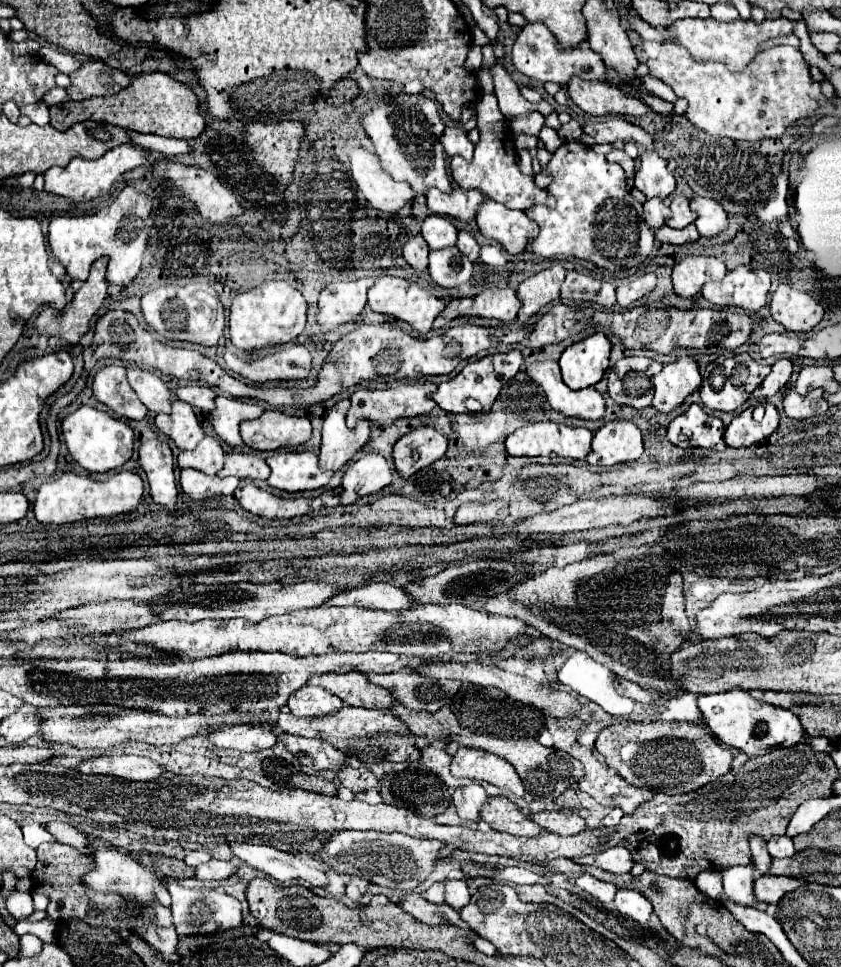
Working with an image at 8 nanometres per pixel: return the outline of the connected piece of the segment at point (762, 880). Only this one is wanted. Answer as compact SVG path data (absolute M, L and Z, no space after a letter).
M766 875L766 877L758 877L754 883L754 895L758 901L766 901L766 903L778 903L782 899L782 895L798 889L806 885L806 881L802 879L794 879L794 877L774 877L774 875Z

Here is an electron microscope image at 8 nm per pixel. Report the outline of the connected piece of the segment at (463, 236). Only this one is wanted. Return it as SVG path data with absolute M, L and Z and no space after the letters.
M460 231L460 233L458 233L458 243L456 243L456 247L458 247L472 263L478 261L480 245L476 243L476 237L474 237L470 231Z

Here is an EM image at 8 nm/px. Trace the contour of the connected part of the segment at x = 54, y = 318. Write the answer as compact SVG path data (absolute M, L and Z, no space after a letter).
M100 257L98 261L94 261L94 265L92 265L92 269L90 269L88 281L82 283L80 291L74 295L72 303L70 303L64 311L53 311L53 309L48 306L37 315L36 329L38 329L40 335L60 337L60 339L64 339L64 341L70 343L70 345L76 345L76 343L80 341L80 337L90 329L92 317L98 313L98 309L102 307L102 303L104 303L104 299L106 299L106 289L108 289L108 283L106 283L106 265L108 265L108 259L106 259L106 257Z

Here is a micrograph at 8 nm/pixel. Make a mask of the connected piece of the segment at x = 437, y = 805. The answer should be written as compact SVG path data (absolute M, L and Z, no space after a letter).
M430 771L388 773L380 781L380 797L394 807L406 807L422 817L436 817L450 805L450 793Z

